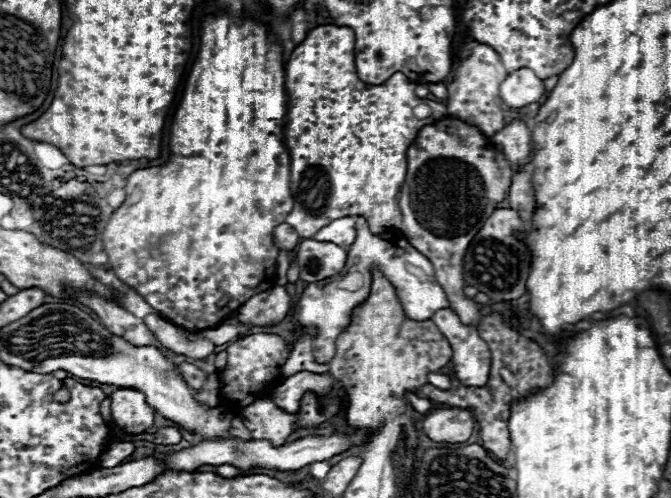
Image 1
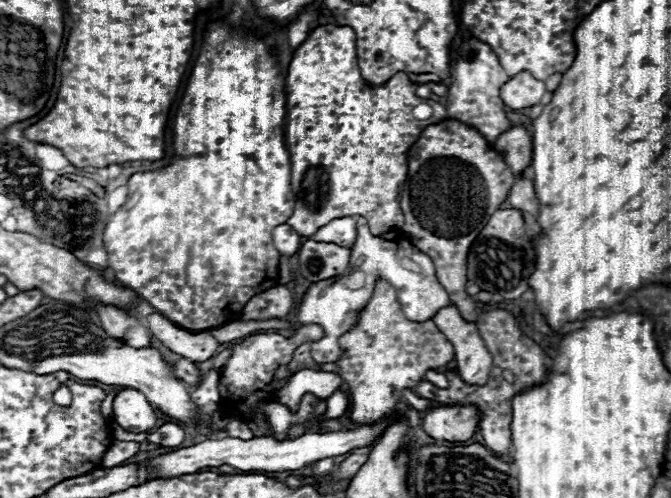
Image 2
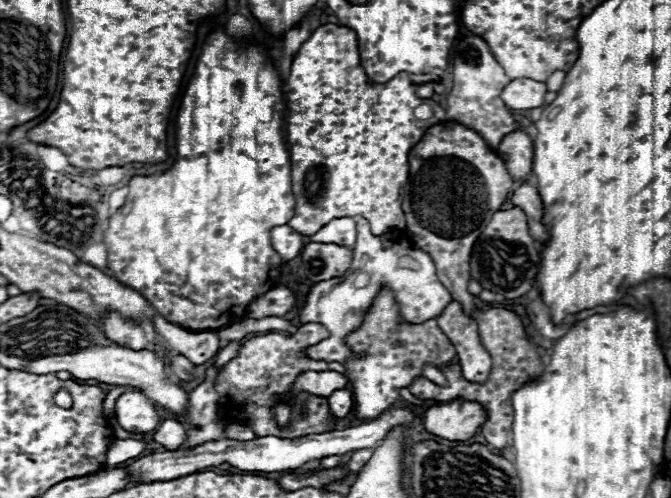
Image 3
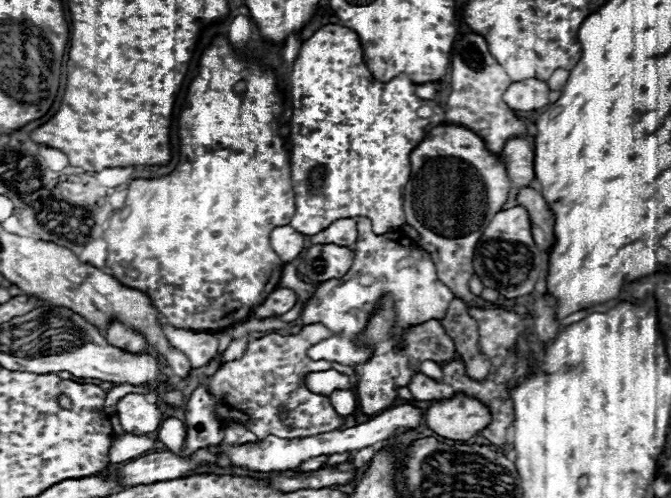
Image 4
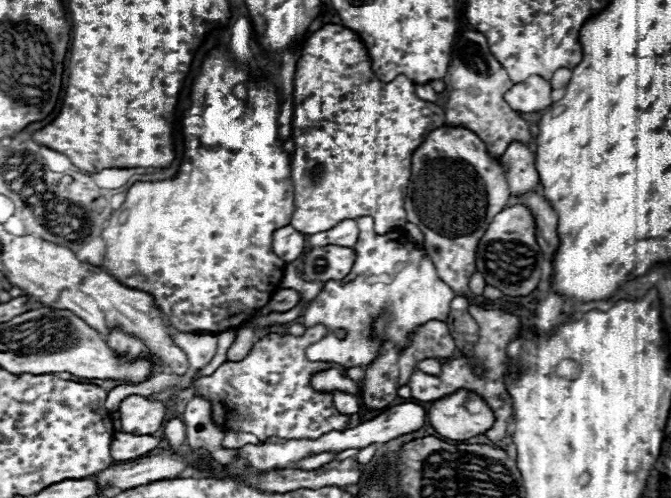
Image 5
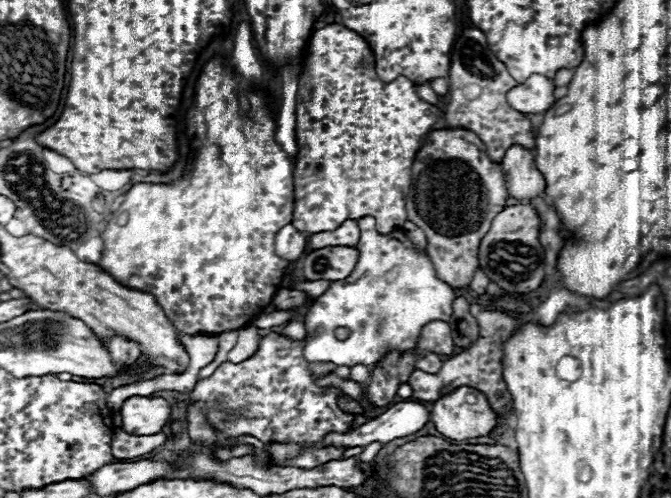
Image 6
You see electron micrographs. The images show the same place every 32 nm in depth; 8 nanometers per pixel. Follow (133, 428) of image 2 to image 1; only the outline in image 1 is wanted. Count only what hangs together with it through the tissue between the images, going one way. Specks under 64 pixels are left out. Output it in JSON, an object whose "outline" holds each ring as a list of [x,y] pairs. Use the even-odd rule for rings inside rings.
{"outline":[[[116,388],[110,394],[110,412],[112,420],[126,434],[142,434],[154,424],[154,410],[142,392],[132,388]]]}

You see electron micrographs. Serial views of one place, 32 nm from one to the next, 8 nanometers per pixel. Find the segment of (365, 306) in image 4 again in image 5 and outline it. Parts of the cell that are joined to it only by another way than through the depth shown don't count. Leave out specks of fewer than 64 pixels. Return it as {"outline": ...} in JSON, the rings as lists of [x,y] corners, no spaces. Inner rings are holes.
{"outline":[[[370,216],[356,220],[360,234],[356,242],[356,260],[352,272],[338,282],[328,282],[322,292],[308,304],[304,312],[304,326],[322,324],[328,328],[328,336],[306,348],[306,358],[312,362],[332,362],[340,366],[370,364],[378,356],[380,342],[370,340],[370,324],[384,310],[390,312],[386,338],[400,348],[408,346],[408,334],[428,320],[446,320],[454,292],[436,276],[436,268],[428,254],[412,244],[412,256],[404,256],[408,238],[404,232],[376,234]],[[336,330],[344,330],[346,336],[338,338]]]}

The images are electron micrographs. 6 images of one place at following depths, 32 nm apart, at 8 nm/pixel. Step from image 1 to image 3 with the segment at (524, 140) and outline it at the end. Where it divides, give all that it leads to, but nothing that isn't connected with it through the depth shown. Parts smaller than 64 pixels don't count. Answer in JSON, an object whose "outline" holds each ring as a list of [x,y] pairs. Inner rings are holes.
{"outline":[[[516,130],[504,136],[498,146],[498,154],[504,158],[514,182],[522,182],[528,178],[534,154],[532,154],[532,138],[524,130]]]}

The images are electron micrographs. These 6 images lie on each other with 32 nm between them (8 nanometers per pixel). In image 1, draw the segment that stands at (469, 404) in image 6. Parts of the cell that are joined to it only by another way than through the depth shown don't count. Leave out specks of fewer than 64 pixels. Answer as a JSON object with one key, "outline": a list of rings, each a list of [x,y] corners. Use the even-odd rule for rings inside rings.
{"outline":[[[440,408],[426,414],[422,428],[426,430],[426,436],[434,442],[466,442],[472,436],[474,430],[474,416],[470,410],[462,408]]]}

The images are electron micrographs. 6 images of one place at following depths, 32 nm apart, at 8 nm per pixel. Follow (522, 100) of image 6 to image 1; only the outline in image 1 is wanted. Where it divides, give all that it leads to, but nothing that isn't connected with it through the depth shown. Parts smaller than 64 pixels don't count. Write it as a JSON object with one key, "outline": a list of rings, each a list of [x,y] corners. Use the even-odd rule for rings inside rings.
{"outline":[[[520,68],[504,78],[500,84],[500,98],[512,108],[522,108],[526,104],[538,102],[544,94],[544,82],[534,76],[532,70]]]}

